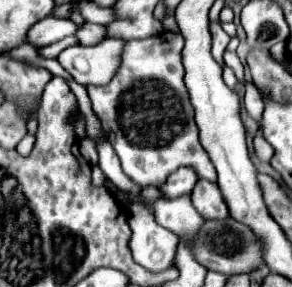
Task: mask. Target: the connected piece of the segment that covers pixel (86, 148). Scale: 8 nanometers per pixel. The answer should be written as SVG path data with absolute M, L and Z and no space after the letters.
M90 138L80 140L80 152L82 152L82 156L84 156L84 158L86 158L90 164L96 164L98 152L94 150L94 142L90 142Z

